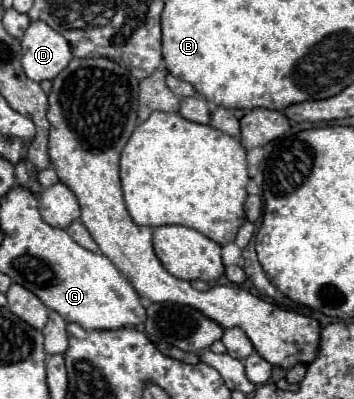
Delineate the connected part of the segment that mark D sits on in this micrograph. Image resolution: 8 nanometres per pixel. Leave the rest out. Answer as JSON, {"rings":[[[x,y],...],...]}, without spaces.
{"rings":[[[31,22],[27,34],[21,38],[21,46],[23,46],[23,70],[35,82],[53,80],[73,58],[69,42],[59,32],[51,30],[51,26],[47,26],[45,22]]]}

